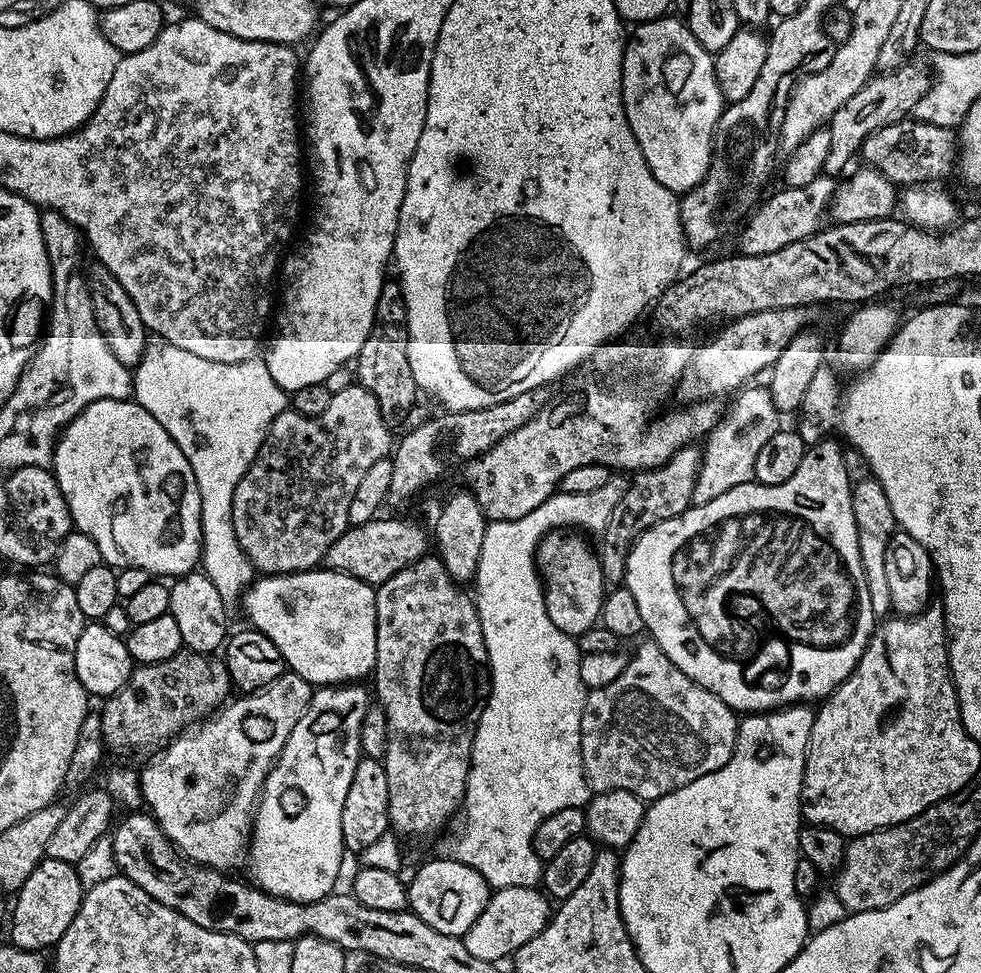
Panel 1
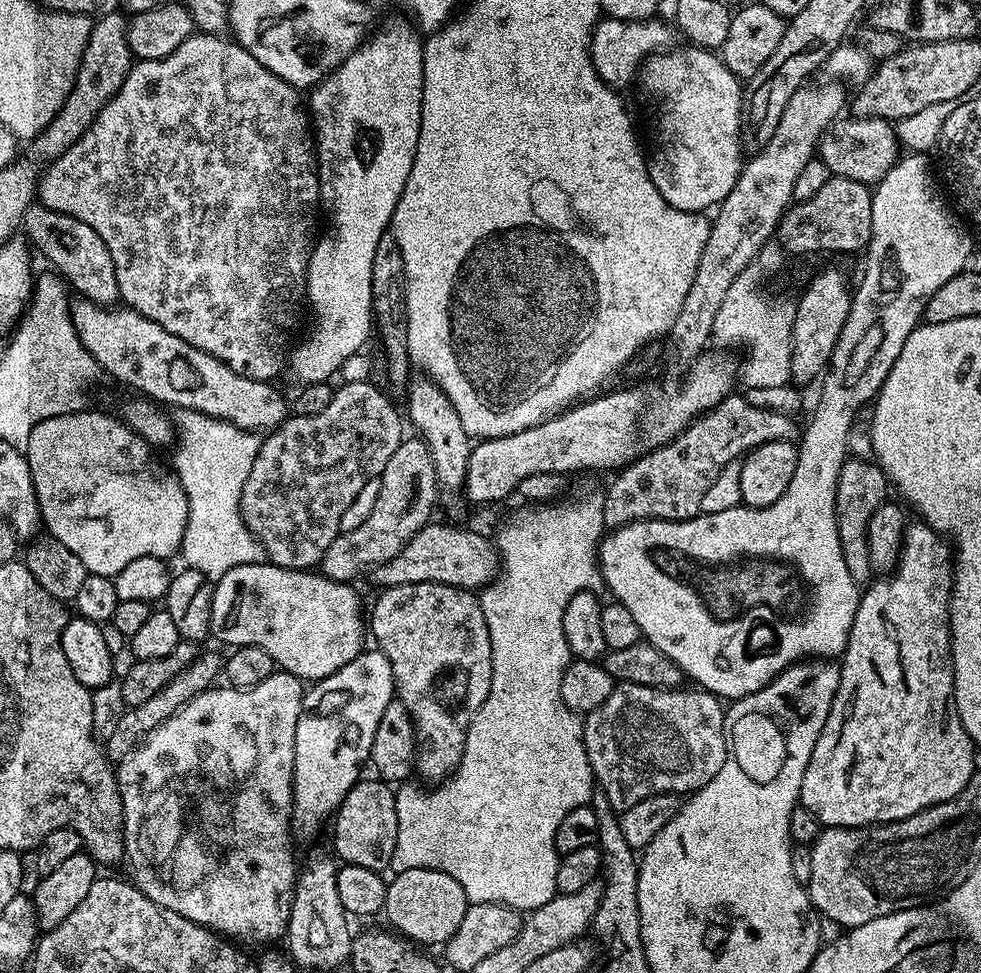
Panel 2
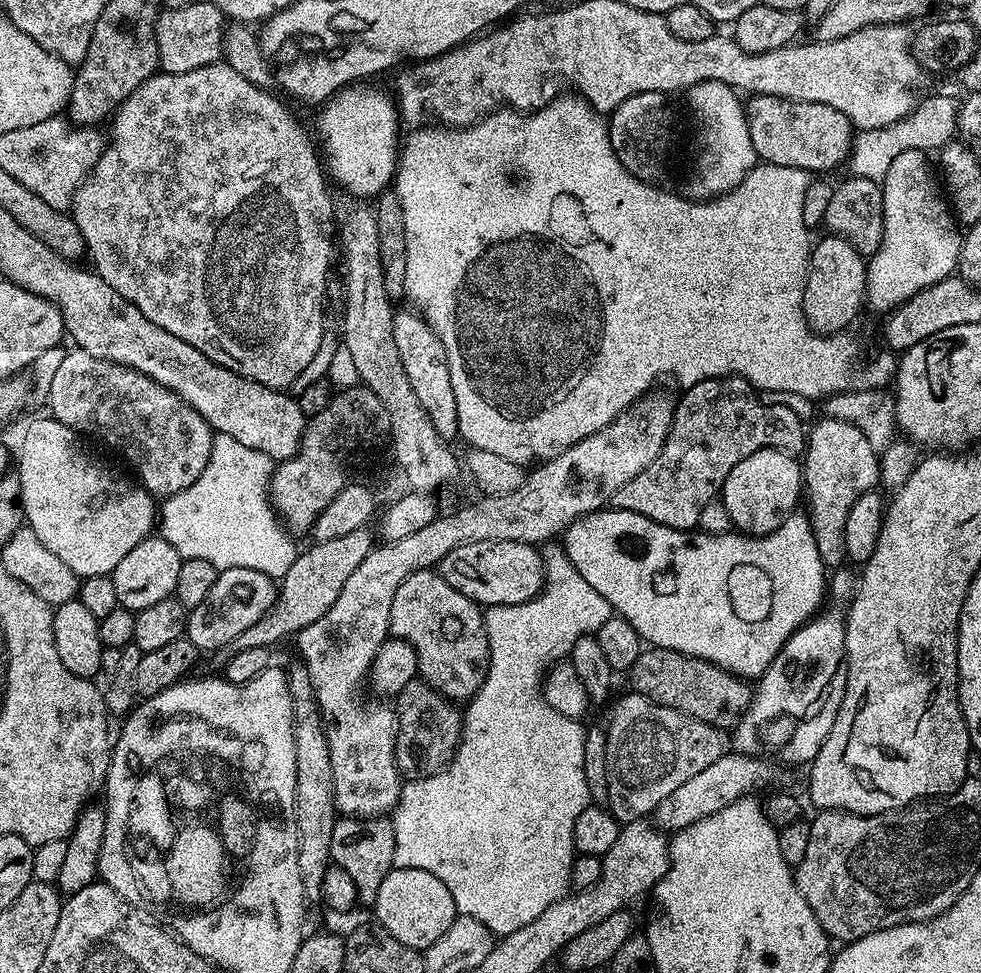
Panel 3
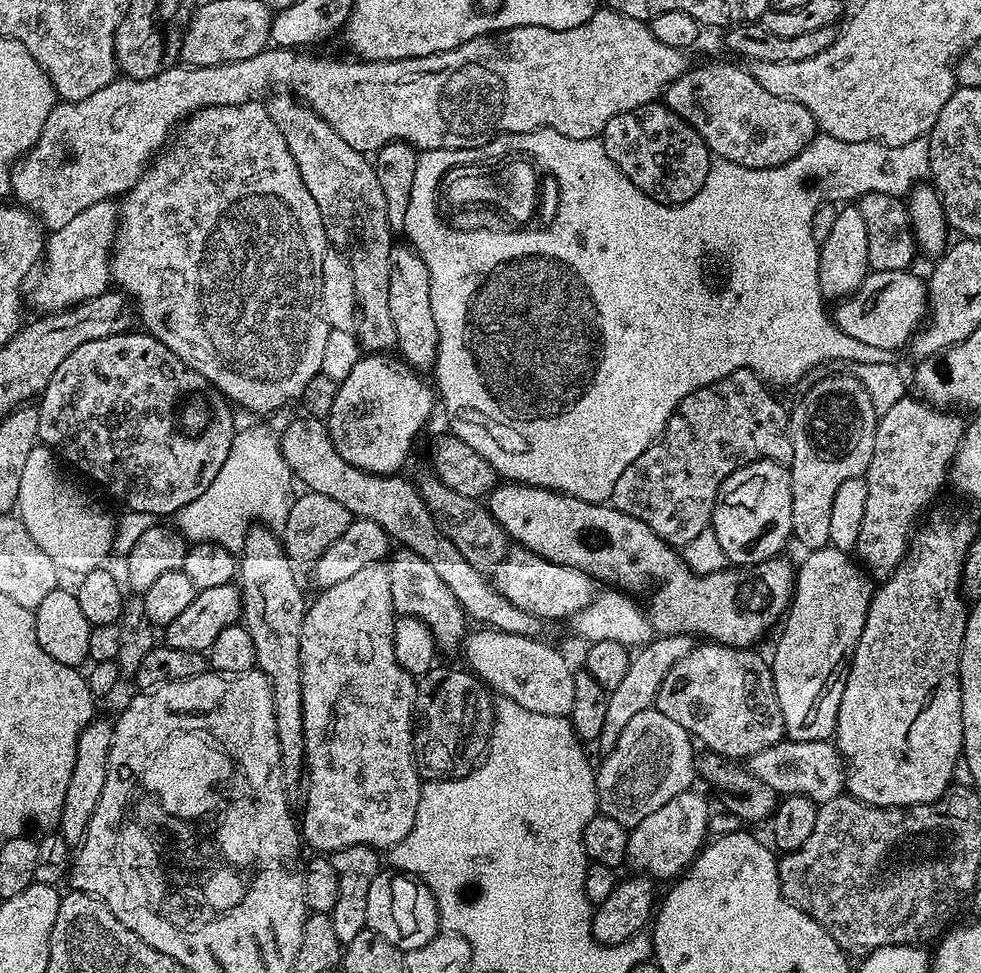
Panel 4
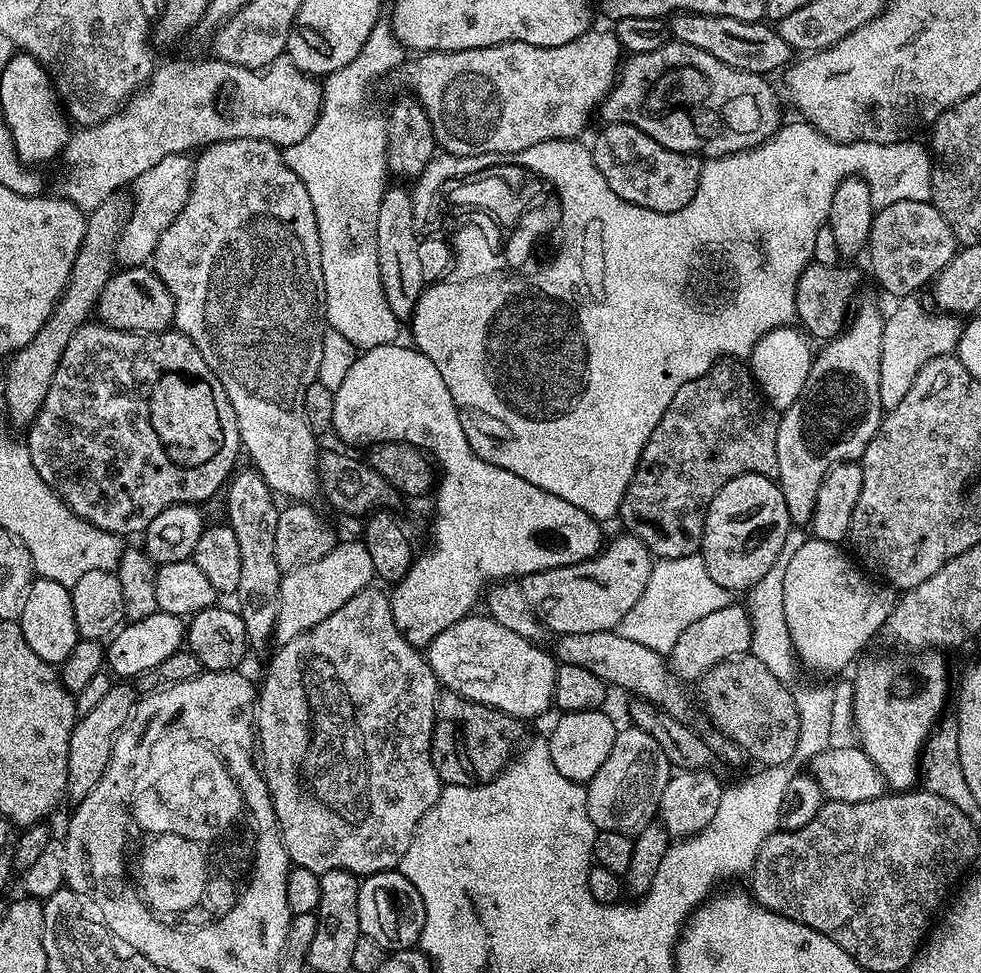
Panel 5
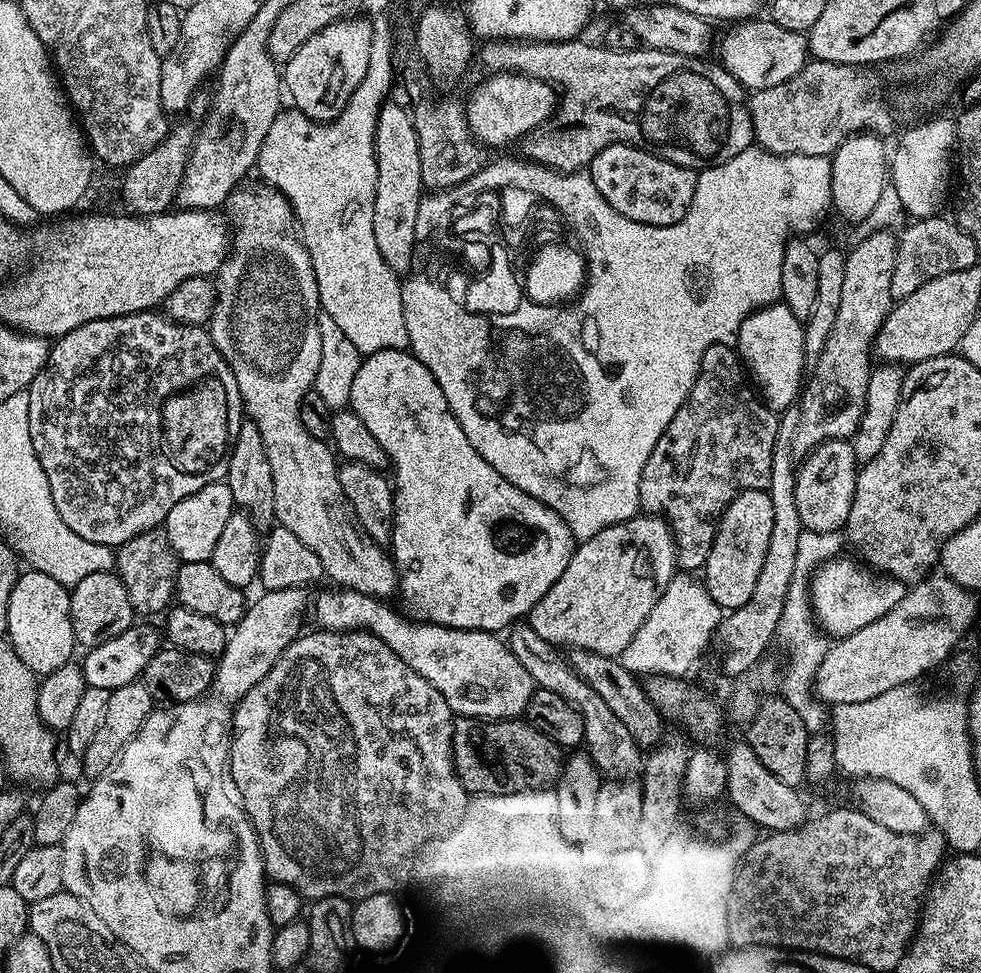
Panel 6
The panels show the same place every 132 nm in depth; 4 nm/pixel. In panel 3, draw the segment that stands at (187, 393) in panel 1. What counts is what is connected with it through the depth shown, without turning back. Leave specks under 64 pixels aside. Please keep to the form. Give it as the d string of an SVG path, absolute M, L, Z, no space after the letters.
M213 435L206 470L186 490L159 505L159 535L178 550L181 560L200 558L218 570L258 570L274 582L281 581L294 564L298 547L268 498L273 467L274 461L262 450L250 450L229 436Z

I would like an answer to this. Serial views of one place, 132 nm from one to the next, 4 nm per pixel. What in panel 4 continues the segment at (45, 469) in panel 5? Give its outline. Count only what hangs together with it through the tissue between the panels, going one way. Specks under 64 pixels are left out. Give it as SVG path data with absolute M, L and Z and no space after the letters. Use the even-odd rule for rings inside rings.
M144 330L85 342L62 362L62 366L58 366L58 370L54 370L46 390L39 397L39 443L51 448L65 465L68 463L94 483L101 484L118 503L124 504L125 509L145 511L155 518L175 517L187 504L194 502L198 494L204 493L210 482L214 482L218 470L222 470L222 462L226 462L226 454L230 454L234 431L229 401L211 386L206 390L206 400L194 398L194 402L180 404L176 398L164 398L168 388L172 388L166 386L172 378L186 378L174 382L188 384L198 377L200 375L193 368L185 366L169 348ZM190 410L200 414L200 424L186 420Z

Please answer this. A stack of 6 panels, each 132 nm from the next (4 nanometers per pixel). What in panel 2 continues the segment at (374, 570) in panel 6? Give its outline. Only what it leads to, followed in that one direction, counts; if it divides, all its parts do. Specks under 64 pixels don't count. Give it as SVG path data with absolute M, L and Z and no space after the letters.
M197 31L190 38L186 38L186 42L182 42L182 46L178 46L178 50L174 50L174 54L168 54L166 58L136 60L132 65L132 69L126 74L126 80L122 82L122 86L110 98L110 102L106 102L106 106L102 106L102 110L94 118L94 122L86 130L86 134L82 134L82 138L78 142L74 142L66 150L66 154L62 154L53 164L48 165L38 185L39 203L46 205L50 210L70 214L74 218L78 218L78 222L86 222L86 226L92 227L97 232L98 238L102 238L102 242L106 242L106 250L110 250L110 258L114 258L114 274L118 274L120 300L127 307L132 308L135 312L141 312L143 316L150 318L150 322L158 322L158 326L162 326L162 330L170 330L170 334L178 334L178 338L182 338L182 342L190 342L190 346L218 358L223 364L230 366L230 370L234 370L251 380L272 382L277 379L275 376L280 371L285 371L286 348L284 352L284 332L280 328L294 327L296 324L296 311L299 310L300 304L302 308L305 303L306 293L304 287L306 286L306 274L308 273L308 253L311 252L313 243L318 236L318 231L316 232L315 204L319 205L321 203L320 174L316 163L314 132L310 127L310 116L305 105L304 108L300 105L300 96L301 93L297 89L290 87L282 78L278 78L278 74L266 70L266 66L262 66L262 62L258 62L258 58L254 58L254 54L250 54L242 45L237 44L235 39L225 38L223 35L211 36L205 32Z

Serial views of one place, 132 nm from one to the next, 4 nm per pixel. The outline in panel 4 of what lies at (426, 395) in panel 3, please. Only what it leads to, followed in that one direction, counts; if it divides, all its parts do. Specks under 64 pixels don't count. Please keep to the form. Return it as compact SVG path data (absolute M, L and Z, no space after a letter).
M394 246L390 250L390 319L394 321L396 331L396 348L401 352L403 363L417 373L424 374L436 367L438 354L438 326L434 322L434 310L430 306L430 274L426 262L411 246Z

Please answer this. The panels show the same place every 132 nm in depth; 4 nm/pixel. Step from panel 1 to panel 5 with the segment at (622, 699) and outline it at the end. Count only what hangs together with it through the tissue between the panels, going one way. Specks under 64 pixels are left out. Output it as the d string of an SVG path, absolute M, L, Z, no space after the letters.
M635 726L627 727L621 727L617 731L610 758L602 762L598 774L594 774L586 787L590 822L594 822L596 829L634 838L646 825L657 819L662 790L666 790L674 769L662 746L658 746L658 742L650 734L646 734L646 730Z

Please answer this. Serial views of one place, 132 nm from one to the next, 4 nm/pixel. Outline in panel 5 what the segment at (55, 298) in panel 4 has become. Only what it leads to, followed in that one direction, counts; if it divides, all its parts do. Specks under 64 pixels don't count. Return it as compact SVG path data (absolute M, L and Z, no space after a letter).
M191 155L167 156L162 158L162 162L158 162L158 166L146 170L146 174L138 174L138 178L132 181L130 192L134 197L134 203L131 216L125 222L120 237L116 239L114 260L117 265L135 268L147 265L151 261L156 250L156 240L162 234L162 230L173 224L182 206L186 206L192 189L193 167L194 160Z

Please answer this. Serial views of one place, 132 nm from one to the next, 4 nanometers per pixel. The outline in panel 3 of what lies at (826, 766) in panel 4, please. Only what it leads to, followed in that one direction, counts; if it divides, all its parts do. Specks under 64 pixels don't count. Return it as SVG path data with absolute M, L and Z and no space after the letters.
M721 754L702 774L694 774L690 782L682 782L674 794L666 794L654 813L654 823L661 832L675 834L686 826L698 822L702 818L710 818L710 814L718 814L718 810L726 810L741 796L755 793L760 784L768 784L772 780L772 768L767 759L756 754Z

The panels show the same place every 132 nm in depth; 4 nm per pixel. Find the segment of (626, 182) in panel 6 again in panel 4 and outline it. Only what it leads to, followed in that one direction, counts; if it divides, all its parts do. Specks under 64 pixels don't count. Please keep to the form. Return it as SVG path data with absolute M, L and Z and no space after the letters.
M663 102L643 104L626 114L610 118L610 122L606 122L604 127L602 139L610 162L614 162L614 166L618 166L618 170L622 170L622 174L626 174L626 178L630 178L630 182L634 182L634 186L642 190L642 194L654 198L660 204L690 202L690 198L694 198L694 194L702 190L706 174L714 163L714 157L701 136L685 120L678 118L678 114L671 112Z

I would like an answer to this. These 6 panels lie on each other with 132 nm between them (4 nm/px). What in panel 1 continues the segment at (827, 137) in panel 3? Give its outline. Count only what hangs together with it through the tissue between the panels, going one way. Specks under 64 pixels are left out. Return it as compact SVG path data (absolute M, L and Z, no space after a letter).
M905 118L890 126L882 126L859 150L864 156L863 163L881 172L885 178L897 186L915 186L944 182L948 175L953 175L956 154L958 151L958 136L953 129L928 124L925 120Z

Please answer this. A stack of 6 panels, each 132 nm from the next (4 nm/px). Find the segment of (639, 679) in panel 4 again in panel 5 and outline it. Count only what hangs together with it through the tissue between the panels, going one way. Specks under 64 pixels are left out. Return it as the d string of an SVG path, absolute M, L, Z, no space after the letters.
M730 602L722 606L722 610L714 610L714 614L698 618L698 622L690 622L690 626L682 630L682 638L674 642L670 653L670 667L680 680L699 682L723 660L734 660L738 656L749 655L751 632L751 618L747 607L743 603Z

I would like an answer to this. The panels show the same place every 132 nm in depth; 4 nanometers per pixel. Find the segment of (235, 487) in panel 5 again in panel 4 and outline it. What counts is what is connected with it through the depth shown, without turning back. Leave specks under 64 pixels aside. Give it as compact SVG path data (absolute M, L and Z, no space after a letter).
M253 526L244 539L244 551L238 556L238 587L240 589L240 610L242 623L254 642L256 668L266 674L274 694L274 718L278 730L280 760L284 763L285 777L292 778L305 771L304 767L304 727L302 726L302 666L300 665L300 635L306 611L306 599L300 593L296 581L297 569L284 553L281 539L273 529Z

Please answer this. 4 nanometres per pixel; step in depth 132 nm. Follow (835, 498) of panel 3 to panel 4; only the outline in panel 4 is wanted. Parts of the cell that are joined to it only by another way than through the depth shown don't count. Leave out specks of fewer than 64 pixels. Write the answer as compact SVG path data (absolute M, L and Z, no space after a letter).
M851 374L828 376L818 381L796 405L791 405L788 433L794 454L790 465L790 522L795 543L800 543L804 550L829 547L830 509L834 507L834 494L838 494L838 486L842 486L842 482L867 472L874 454L877 419L878 413L874 410L874 402L870 402L870 394L866 394L866 386L862 386L860 379Z

